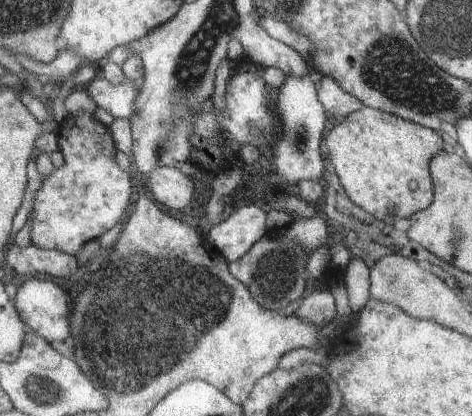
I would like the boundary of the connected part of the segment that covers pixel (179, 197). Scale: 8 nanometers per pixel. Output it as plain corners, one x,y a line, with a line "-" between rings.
173,165
153,170
148,175
145,185
161,205
177,211
183,211
195,195
194,177
181,173

